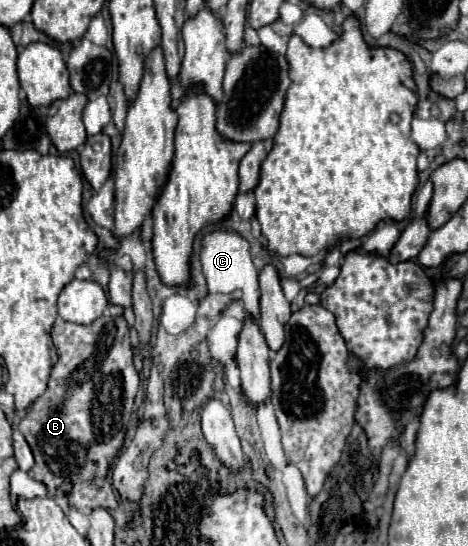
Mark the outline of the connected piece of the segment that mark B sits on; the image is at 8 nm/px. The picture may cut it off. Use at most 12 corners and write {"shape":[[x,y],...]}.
{"shape":[[124,316],[52,326],[50,386],[20,422],[30,478],[74,508],[106,480],[140,386]]}

